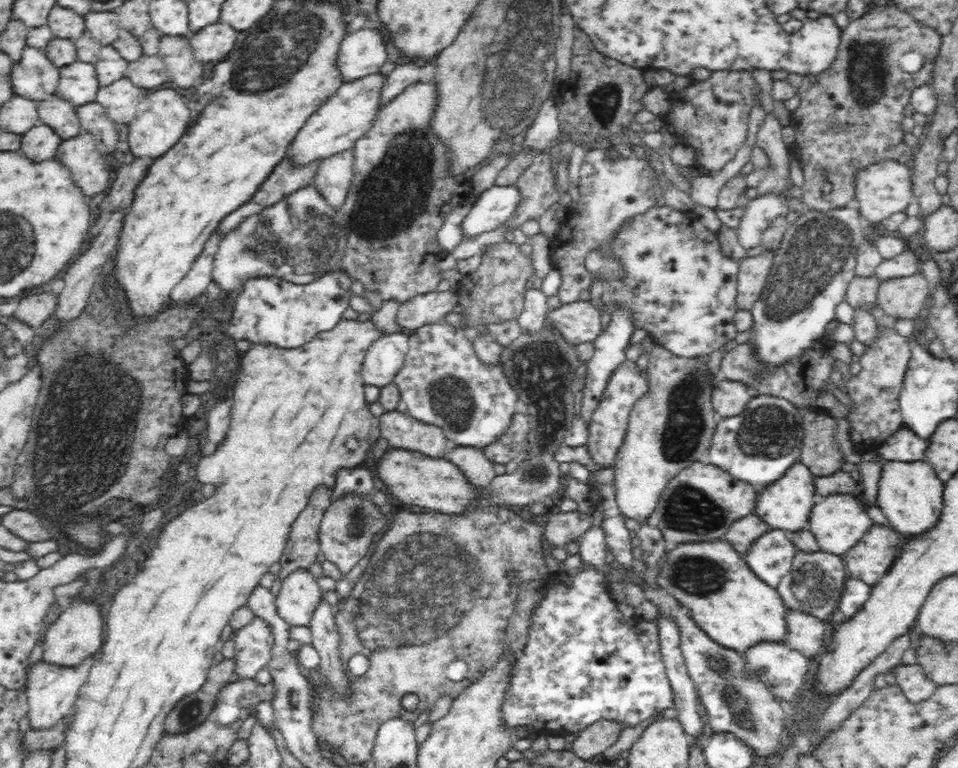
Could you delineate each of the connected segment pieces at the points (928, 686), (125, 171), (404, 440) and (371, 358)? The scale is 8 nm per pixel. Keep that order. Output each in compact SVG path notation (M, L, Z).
M898 665L892 669L897 685L902 689L902 693L908 701L917 703L930 698L934 694L937 685L930 681L924 673L922 666Z
M136 158L128 166L122 166L110 187L108 196L100 204L100 214L122 210L129 212L134 198L134 188L142 182L142 178L146 176L146 170L148 170L148 164L142 162L142 158Z
M404 409L385 412L379 421L382 438L386 438L393 448L444 459L451 446L440 427L416 420Z
M398 332L377 338L363 360L363 381L372 386L388 386L402 368L408 349L408 334Z

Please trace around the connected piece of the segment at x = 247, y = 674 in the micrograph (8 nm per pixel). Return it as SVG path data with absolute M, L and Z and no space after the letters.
M254 617L252 624L244 626L234 634L234 675L238 681L254 679L256 674L266 666L271 659L273 632L267 622L260 617Z

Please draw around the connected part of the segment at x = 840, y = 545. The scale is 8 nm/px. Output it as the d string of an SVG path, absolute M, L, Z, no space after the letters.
M832 494L817 499L816 502L820 502L820 504L816 504L814 506L814 514L810 514L809 532L812 532L816 536L820 550L844 558L844 554L850 551L852 546L856 546L862 540L862 536L866 534L866 530L874 524L866 516L866 508L854 496L848 496L848 494Z

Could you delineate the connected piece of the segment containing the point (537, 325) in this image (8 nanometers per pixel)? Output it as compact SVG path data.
M532 287L526 291L524 308L517 318L522 333L533 335L544 327L544 320L549 310L547 299L548 296L540 288Z

